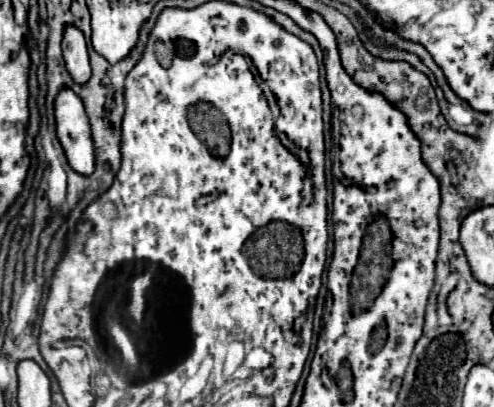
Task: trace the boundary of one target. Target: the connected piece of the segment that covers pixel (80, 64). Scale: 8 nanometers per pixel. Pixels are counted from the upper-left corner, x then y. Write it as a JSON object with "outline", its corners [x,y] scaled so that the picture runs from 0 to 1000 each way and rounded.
{"outline":[[[140,64],[136,84],[128,88],[128,143],[152,206],[176,206],[184,192],[176,103],[168,79],[148,64]]]}

